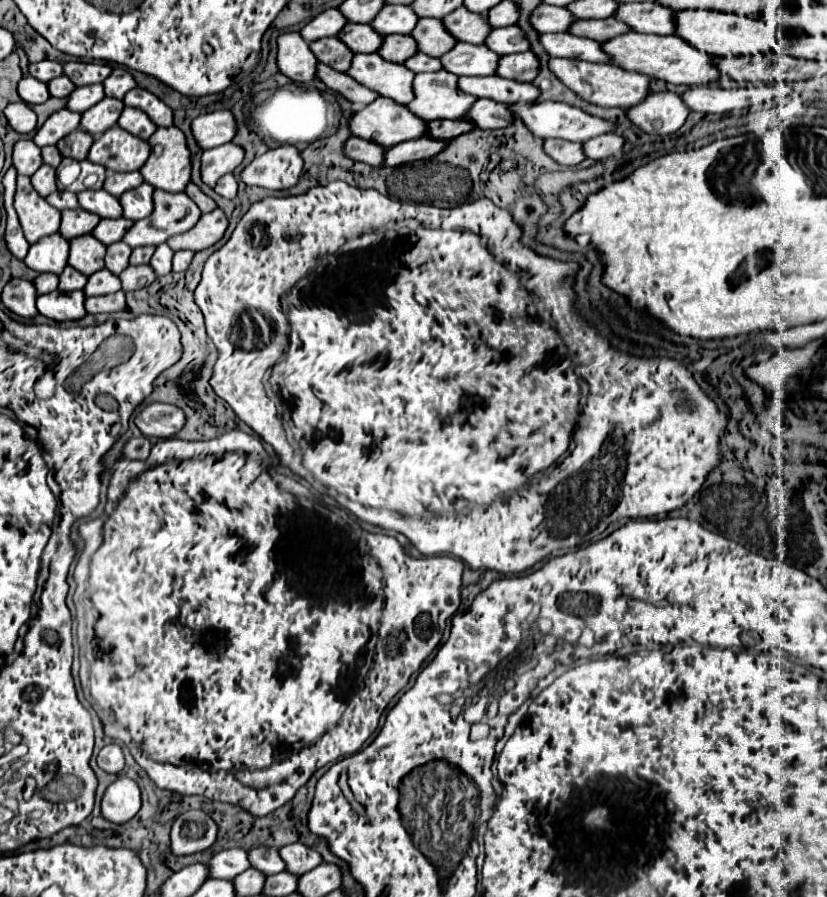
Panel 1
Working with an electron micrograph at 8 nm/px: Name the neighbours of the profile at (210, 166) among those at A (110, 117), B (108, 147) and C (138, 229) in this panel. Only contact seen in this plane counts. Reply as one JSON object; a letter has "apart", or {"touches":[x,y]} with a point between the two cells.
{"A":"apart","B":"apart","C":"apart"}

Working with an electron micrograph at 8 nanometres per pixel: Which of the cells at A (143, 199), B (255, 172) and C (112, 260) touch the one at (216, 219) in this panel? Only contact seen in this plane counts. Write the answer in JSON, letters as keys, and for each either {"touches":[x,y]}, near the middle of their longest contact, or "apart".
{"A":"apart","B":"apart","C":"apart"}

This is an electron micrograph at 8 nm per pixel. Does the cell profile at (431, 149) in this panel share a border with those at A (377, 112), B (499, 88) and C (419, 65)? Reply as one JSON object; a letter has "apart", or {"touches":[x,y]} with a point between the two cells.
{"A":{"touches":[406,140]},"B":"apart","C":"apart"}

